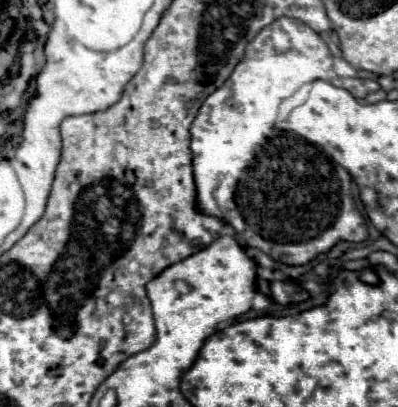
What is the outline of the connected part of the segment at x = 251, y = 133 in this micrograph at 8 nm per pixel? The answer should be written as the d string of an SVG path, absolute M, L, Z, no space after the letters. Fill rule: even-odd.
M282 16L250 40L230 78L204 100L190 128L196 208L230 224L246 246L258 248L282 264L306 264L314 256L328 252L338 240L362 242L368 236L364 218L350 194L350 174L316 144L302 140L294 132L276 128L280 100L294 94L302 84L314 80L326 80L338 88L346 88L354 98L364 98L368 92L378 90L378 82L372 78L336 76L332 68L332 52L324 40L300 20Z

